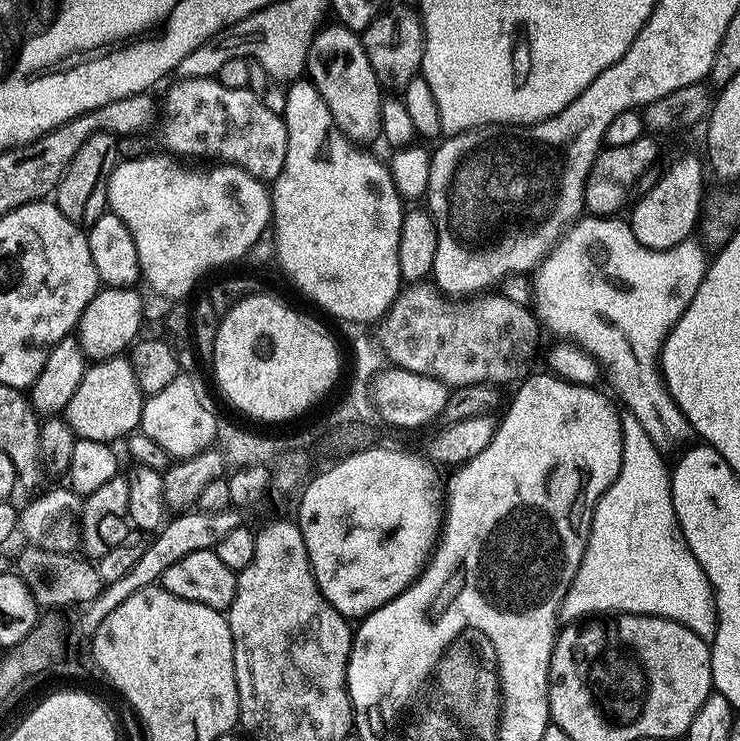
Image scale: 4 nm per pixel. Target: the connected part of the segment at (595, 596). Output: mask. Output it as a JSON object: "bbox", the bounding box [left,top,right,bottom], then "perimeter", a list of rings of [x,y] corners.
{"bbox":[559,414,717,642],"perimeter":[[[631,414],[621,415],[620,441],[622,454],[618,478],[614,478],[592,511],[592,533],[588,535],[578,574],[574,574],[574,582],[560,603],[559,619],[571,622],[597,614],[621,612],[632,612],[635,616],[661,616],[686,626],[686,630],[694,630],[698,638],[710,642],[716,637],[717,597],[698,558],[694,558],[690,546],[684,541],[684,532],[672,501],[670,468],[664,465],[665,453],[650,442],[650,434],[642,430],[642,422]]]}

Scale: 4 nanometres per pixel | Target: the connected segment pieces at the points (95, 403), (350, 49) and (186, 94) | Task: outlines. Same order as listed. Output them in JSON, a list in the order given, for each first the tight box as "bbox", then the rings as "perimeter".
[{"bbox":[62,355,145,444],"perimeter":[[[118,355],[85,367],[82,382],[78,382],[74,398],[64,407],[62,418],[77,438],[112,444],[119,436],[127,437],[139,429],[145,399],[131,363]]]},{"bbox":[307,27,385,146],"perimeter":[[[325,27],[317,33],[310,49],[307,71],[344,137],[357,146],[368,146],[364,144],[381,139],[385,97],[374,74],[374,66],[370,66],[370,58],[366,58],[363,39],[350,28],[335,27]]]},{"bbox":[160,76,288,182],"perimeter":[[[186,76],[175,81],[168,88],[168,93],[164,96],[164,109],[160,112],[160,140],[165,144],[167,151],[173,157],[185,158],[184,156],[193,156],[196,160],[208,160],[204,162],[219,162],[224,166],[235,166],[248,172],[251,176],[255,176],[257,180],[265,182],[275,181],[276,176],[282,170],[282,166],[286,162],[286,142],[288,135],[286,134],[286,126],[284,125],[283,116],[274,114],[274,110],[266,110],[266,106],[260,101],[259,95],[248,88],[227,88],[220,84],[219,79],[211,76]]]}]

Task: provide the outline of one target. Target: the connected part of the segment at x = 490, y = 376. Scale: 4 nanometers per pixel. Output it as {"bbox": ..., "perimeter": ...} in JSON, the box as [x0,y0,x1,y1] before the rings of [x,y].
{"bbox":[376,280,540,387],"perimeter":[[[428,280],[407,283],[387,312],[379,319],[376,344],[385,359],[395,367],[410,370],[411,373],[434,377],[448,387],[462,385],[493,384],[501,386],[506,382],[519,381],[527,375],[530,362],[536,352],[540,332],[539,320],[535,313],[521,302],[501,293],[481,293],[477,298],[458,298],[449,296],[435,283]]]}

